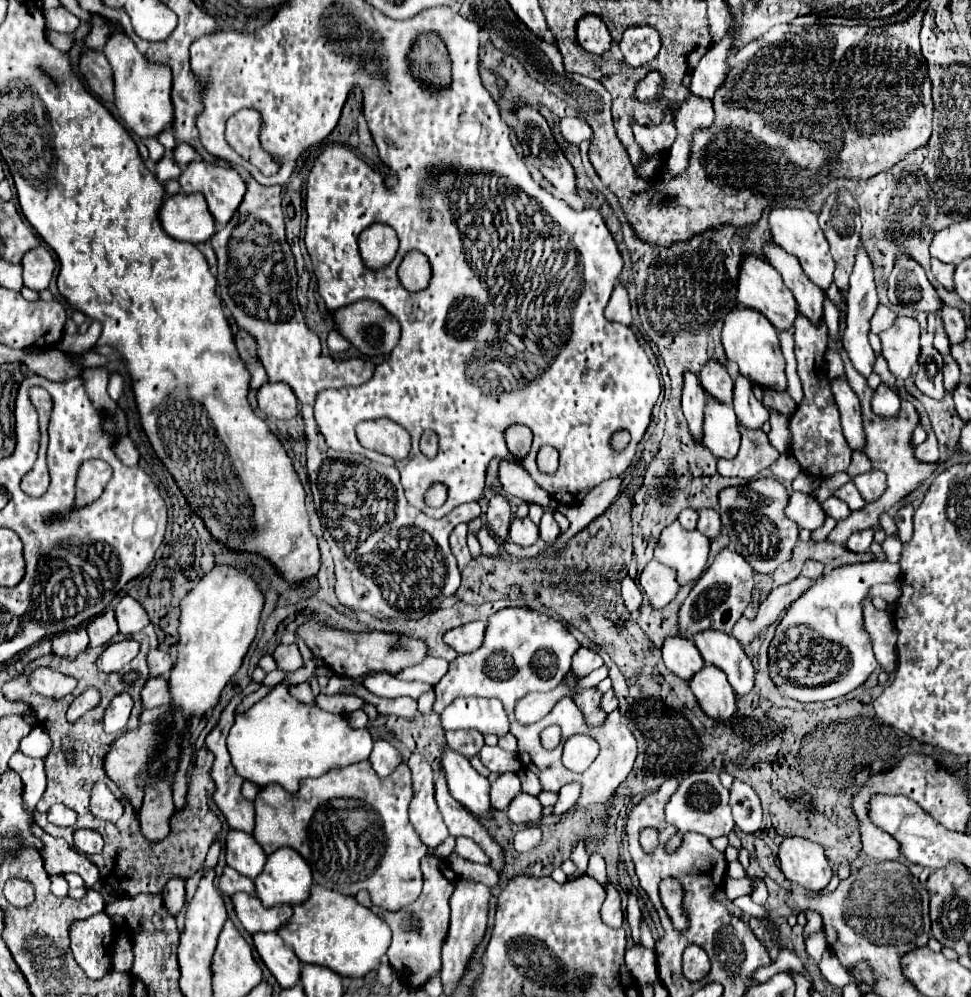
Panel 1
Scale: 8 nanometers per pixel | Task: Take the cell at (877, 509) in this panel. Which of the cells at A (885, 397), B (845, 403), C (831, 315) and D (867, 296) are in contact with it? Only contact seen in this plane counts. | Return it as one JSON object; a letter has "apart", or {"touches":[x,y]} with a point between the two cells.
{"A":{"touches":[882,415]},"B":{"touches":[860,411]},"C":{"touches":[834,341]},"D":{"touches":[851,363]}}

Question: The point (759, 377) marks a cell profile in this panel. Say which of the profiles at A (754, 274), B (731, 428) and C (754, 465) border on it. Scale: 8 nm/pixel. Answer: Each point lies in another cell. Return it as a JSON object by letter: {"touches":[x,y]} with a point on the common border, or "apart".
{"A":{"touches":[761,314]},"B":"apart","C":"apart"}

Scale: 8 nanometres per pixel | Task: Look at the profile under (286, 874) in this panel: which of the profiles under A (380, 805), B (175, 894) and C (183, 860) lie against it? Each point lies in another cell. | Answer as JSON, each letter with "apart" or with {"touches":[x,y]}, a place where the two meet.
{"A":{"touches":[300,855]},"B":"apart","C":"apart"}

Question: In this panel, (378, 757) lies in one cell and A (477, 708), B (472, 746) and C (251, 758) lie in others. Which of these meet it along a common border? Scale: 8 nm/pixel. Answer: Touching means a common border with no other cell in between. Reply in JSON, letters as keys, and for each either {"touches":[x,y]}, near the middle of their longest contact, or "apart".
{"A":"apart","B":"apart","C":{"touches":[371,750]}}

